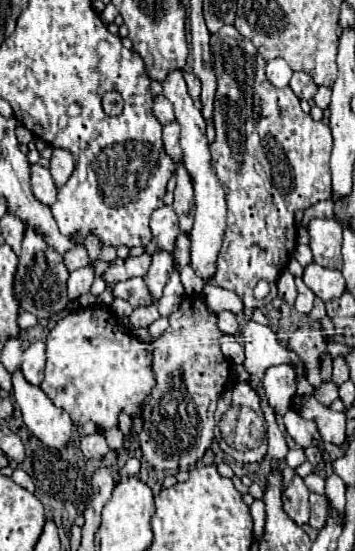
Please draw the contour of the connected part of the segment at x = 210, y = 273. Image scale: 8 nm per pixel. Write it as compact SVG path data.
M174 70L168 74L164 82L164 92L162 92L174 106L176 112L176 122L180 124L180 148L182 148L182 162L184 168L188 170L194 186L194 202L196 202L196 220L194 228L190 232L190 242L192 242L192 262L190 266L194 272L204 280L210 282L216 274L216 258L220 254L224 230L226 230L226 200L224 200L224 190L212 170L210 162L210 148L208 148L208 138L206 138L206 122L202 118L202 112L194 106L186 82L180 70Z

